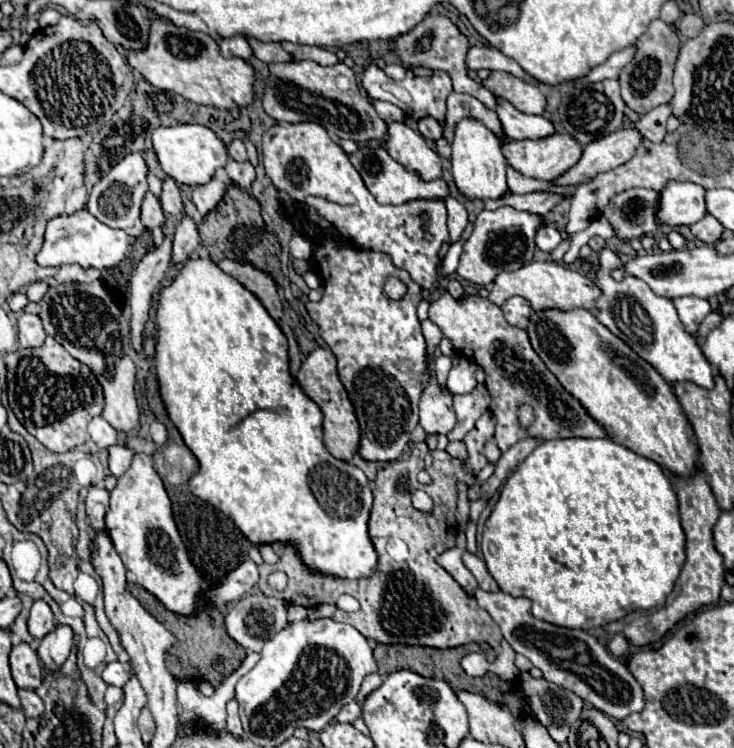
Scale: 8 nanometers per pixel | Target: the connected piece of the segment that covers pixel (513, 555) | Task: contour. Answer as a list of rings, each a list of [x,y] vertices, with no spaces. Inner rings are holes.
[[[559,438],[545,440],[543,444],[539,444],[505,480],[499,500],[485,522],[481,550],[487,562],[487,570],[497,580],[501,592],[511,596],[527,596],[533,602],[535,618],[563,628],[587,630],[619,620],[631,610],[649,610],[653,606],[663,606],[685,562],[685,534],[679,520],[679,504],[673,484],[659,464],[641,454],[635,454],[633,450],[613,442],[611,438]]]

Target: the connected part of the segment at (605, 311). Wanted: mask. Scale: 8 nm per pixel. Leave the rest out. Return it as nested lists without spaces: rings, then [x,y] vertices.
[[[605,248],[599,252],[597,262],[597,284],[603,290],[601,298],[597,300],[597,320],[607,326],[617,338],[621,338],[625,344],[631,346],[633,352],[637,352],[643,360],[647,360],[669,384],[677,382],[693,382],[701,388],[711,390],[715,386],[713,382],[713,366],[703,356],[697,340],[685,332],[675,306],[669,298],[657,296],[643,280],[625,276],[621,282],[615,282],[611,278],[611,270],[623,266],[619,256]]]

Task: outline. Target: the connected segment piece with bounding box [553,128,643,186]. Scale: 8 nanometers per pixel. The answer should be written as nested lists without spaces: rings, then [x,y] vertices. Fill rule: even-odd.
[[[623,128],[613,134],[607,134],[585,146],[581,160],[567,170],[563,176],[553,180],[559,186],[581,184],[595,178],[599,172],[613,170],[635,154],[637,146],[643,142],[643,134],[637,128]]]

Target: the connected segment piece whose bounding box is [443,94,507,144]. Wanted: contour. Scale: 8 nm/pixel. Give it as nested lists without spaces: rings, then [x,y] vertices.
[[[451,94],[447,98],[447,116],[445,116],[445,128],[443,128],[443,138],[451,144],[451,136],[455,130],[455,124],[463,118],[475,118],[479,122],[483,122],[491,132],[495,132],[495,136],[499,138],[499,142],[507,142],[507,136],[499,124],[499,118],[493,110],[485,108],[483,102],[479,102],[477,98],[469,96],[469,94]]]

